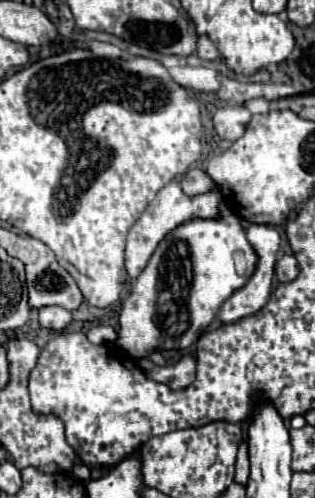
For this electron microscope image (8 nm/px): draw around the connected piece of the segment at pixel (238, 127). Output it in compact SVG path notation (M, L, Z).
M225 106L215 112L213 126L215 126L215 132L219 134L219 138L233 142L243 136L249 120L251 120L251 112L247 108Z

